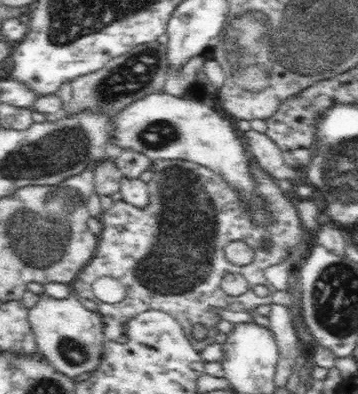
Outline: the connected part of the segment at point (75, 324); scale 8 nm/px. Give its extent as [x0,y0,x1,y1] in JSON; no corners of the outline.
[28,294,109,378]

